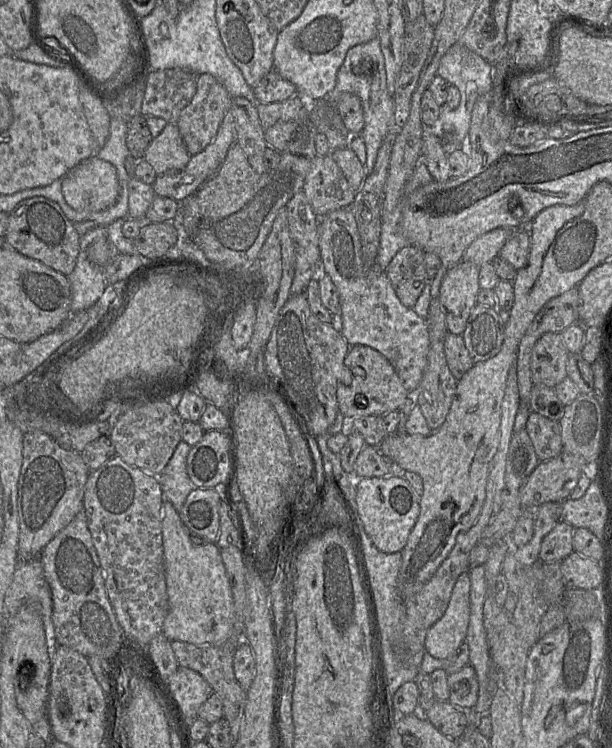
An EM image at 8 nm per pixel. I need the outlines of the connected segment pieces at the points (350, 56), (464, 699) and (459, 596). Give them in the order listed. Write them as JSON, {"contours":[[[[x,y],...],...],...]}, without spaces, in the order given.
{"contours":[[[[378,37],[362,44],[351,47],[345,59],[337,72],[336,85],[332,91],[330,91],[325,98],[331,103],[336,103],[338,109],[338,99],[341,94],[349,92],[357,95],[362,103],[363,115],[364,115],[364,128],[362,129],[361,136],[366,145],[367,158],[364,165],[366,175],[368,176],[375,165],[377,158],[377,152],[388,133],[394,133],[395,138],[399,132],[395,124],[395,103],[393,96],[387,90],[387,78],[385,69],[385,60],[380,47],[380,40]]],[[[467,664],[459,671],[448,674],[448,701],[464,711],[472,711],[478,700],[479,684],[474,668]]],[[[464,571],[457,578],[448,606],[442,615],[427,631],[425,638],[425,651],[432,657],[447,660],[465,641],[470,617],[470,577]]]]}

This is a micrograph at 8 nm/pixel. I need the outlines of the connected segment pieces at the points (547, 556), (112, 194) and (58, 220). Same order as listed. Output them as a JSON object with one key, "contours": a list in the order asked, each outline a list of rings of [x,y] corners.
{"contours":[[[[560,521],[542,539],[539,551],[539,561],[543,563],[561,563],[572,553],[572,533],[574,527],[567,522]]],[[[93,155],[62,179],[62,194],[78,212],[100,212],[113,206],[119,194],[116,168]]],[[[43,197],[19,202],[9,213],[4,239],[22,255],[37,259],[50,268],[69,275],[79,254],[79,234],[57,203]]]]}

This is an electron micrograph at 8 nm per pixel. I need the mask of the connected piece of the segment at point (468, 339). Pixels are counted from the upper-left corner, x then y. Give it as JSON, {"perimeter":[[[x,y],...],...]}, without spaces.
{"perimeter":[[[477,303],[471,310],[465,330],[461,335],[474,363],[490,359],[501,349],[505,325],[500,320],[498,309],[497,306],[490,307]]]}

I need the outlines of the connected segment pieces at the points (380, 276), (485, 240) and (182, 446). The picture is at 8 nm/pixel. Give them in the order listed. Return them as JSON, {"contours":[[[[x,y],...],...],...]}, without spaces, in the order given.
{"contours":[[[[343,207],[319,217],[318,239],[322,271],[332,279],[339,294],[341,315],[340,318],[333,316],[333,327],[350,346],[362,344],[381,353],[393,366],[407,391],[415,391],[420,385],[428,361],[430,340],[426,319],[420,317],[413,308],[401,303],[385,270],[379,268],[376,263],[371,268],[365,266],[360,235],[351,207]]],[[[495,228],[482,234],[466,248],[462,260],[478,266],[491,262],[499,255],[500,249],[513,234],[513,230],[517,229]]],[[[181,440],[164,469],[154,476],[161,487],[163,502],[169,501],[179,512],[188,494],[196,487],[190,480],[186,469],[186,458],[191,446]]]]}

